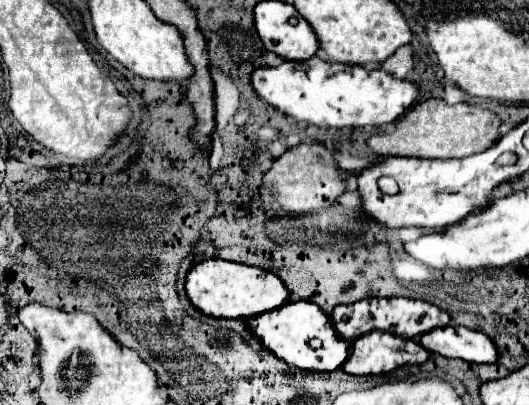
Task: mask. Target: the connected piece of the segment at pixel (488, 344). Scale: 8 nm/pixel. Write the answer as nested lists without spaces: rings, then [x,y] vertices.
[[[442,327],[418,337],[418,341],[432,353],[444,357],[464,359],[468,363],[496,363],[498,349],[494,341],[476,329],[468,327]]]

